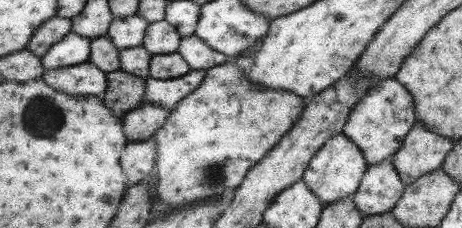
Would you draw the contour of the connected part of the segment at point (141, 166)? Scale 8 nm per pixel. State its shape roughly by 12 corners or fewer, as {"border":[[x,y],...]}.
{"border":[[153,137],[126,144],[119,163],[129,186],[151,177]]}

